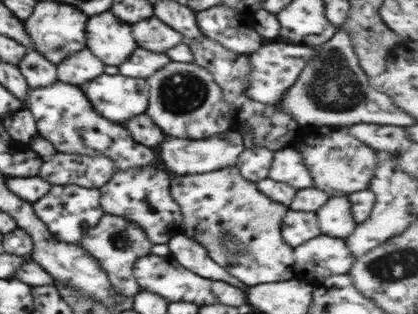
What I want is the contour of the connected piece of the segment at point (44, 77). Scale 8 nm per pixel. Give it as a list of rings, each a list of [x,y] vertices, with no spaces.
[[[29,50],[17,66],[32,88],[50,86],[58,81],[57,66],[34,50]]]

